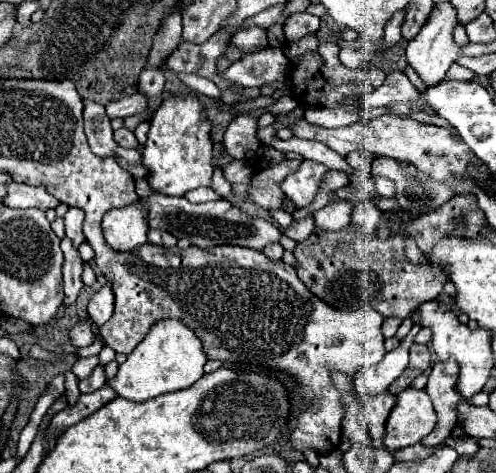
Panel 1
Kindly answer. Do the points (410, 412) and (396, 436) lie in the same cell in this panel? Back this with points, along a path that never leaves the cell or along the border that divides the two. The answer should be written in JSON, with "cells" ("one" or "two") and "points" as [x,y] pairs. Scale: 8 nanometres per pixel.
{"cells":"one","points":[[403,424]]}

